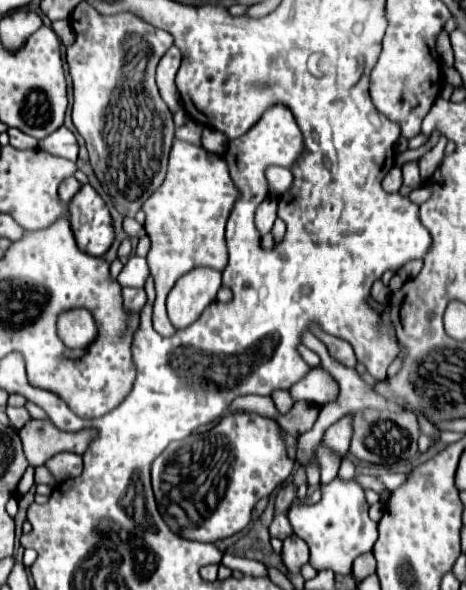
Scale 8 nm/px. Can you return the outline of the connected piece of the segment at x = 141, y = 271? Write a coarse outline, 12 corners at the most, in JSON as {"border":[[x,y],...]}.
{"border":[[131,255],[117,279],[123,287],[143,287],[147,261]]}

